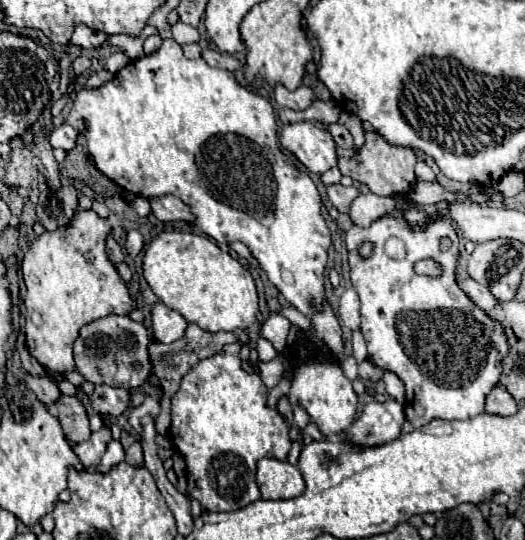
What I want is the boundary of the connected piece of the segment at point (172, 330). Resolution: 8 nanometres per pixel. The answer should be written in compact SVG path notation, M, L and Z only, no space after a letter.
M158 302L152 308L152 328L154 328L154 338L162 344L172 344L174 340L184 336L188 322L172 308L166 304Z

